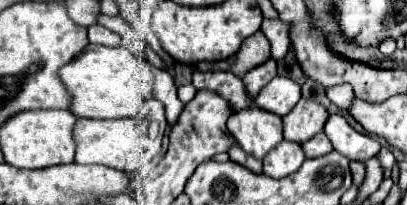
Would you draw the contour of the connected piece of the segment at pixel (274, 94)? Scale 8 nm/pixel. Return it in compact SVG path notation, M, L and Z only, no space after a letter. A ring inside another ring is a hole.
M275 76L255 98L255 104L277 116L287 116L301 100L301 88L295 80Z

